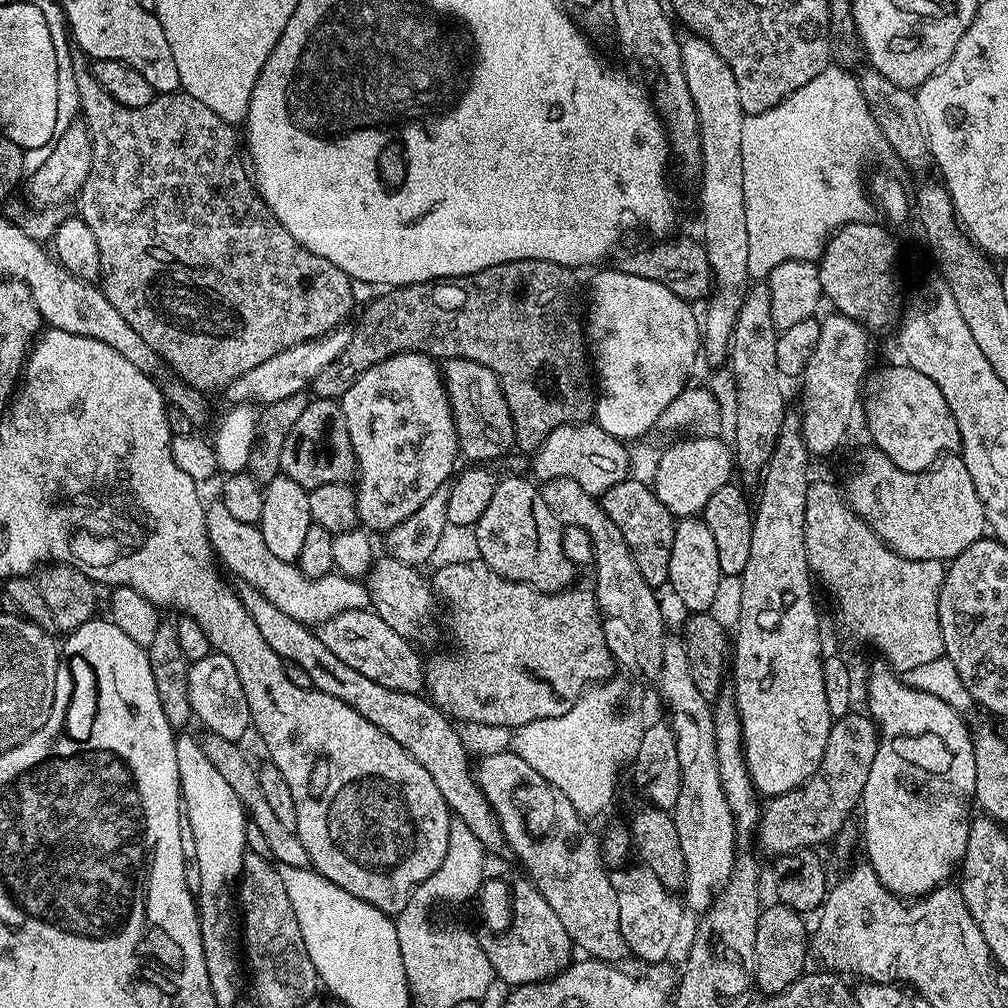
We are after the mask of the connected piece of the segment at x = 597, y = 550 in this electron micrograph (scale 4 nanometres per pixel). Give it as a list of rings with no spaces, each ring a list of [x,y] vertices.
[[[558,477],[545,480],[539,485],[540,497],[546,506],[559,518],[561,525],[581,528],[592,540],[591,567],[596,567],[597,605],[605,617],[613,616],[628,631],[632,639],[632,656],[636,659],[636,668],[646,679],[655,681],[662,670],[662,650],[666,639],[664,632],[664,612],[660,609],[657,589],[652,588],[638,570],[638,562],[622,538],[622,530],[610,522],[603,503],[593,493],[582,490],[574,478]]]

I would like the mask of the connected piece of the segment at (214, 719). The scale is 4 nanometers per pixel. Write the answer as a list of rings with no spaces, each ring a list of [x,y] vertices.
[[[213,650],[206,658],[191,661],[188,666],[188,690],[192,716],[196,720],[200,719],[211,735],[237,742],[243,741],[243,736],[250,732],[252,715],[246,702],[246,694],[242,694],[238,670],[234,670],[234,662],[230,662],[230,658]]]

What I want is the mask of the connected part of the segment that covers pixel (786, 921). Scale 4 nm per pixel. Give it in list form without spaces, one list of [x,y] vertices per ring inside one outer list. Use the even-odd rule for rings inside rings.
[[[779,902],[765,907],[758,918],[758,934],[754,934],[754,962],[756,963],[755,987],[761,988],[764,996],[773,996],[790,987],[795,980],[805,975],[804,963],[810,960],[810,928],[804,925],[805,917],[793,908]]]

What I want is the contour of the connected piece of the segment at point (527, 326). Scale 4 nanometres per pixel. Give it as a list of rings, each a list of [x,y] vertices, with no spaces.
[[[515,260],[490,266],[473,276],[389,287],[385,296],[377,295],[361,311],[365,312],[352,328],[351,342],[340,357],[322,370],[314,388],[323,399],[336,400],[370,366],[403,352],[427,352],[433,358],[478,362],[489,368],[502,386],[514,422],[515,447],[524,454],[535,453],[555,428],[587,421],[594,412],[594,376],[586,351],[586,324],[582,319],[582,300],[580,304],[576,293],[576,276],[573,269],[554,262]]]

